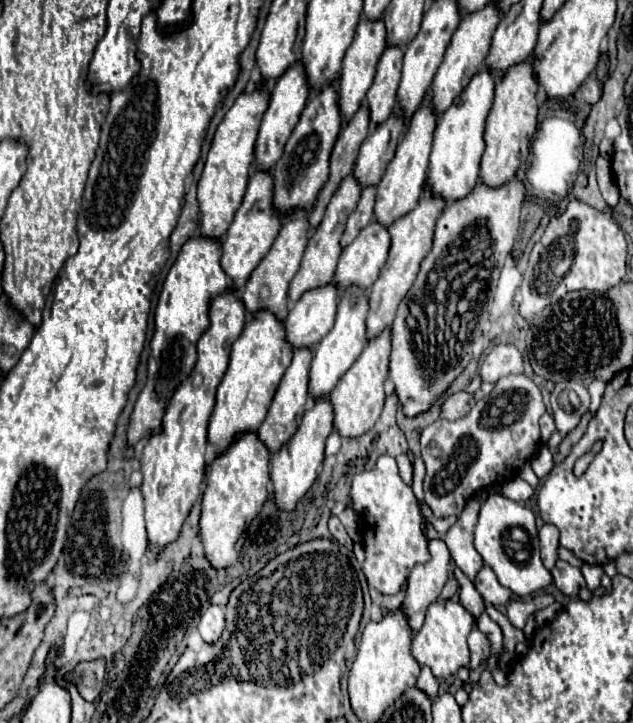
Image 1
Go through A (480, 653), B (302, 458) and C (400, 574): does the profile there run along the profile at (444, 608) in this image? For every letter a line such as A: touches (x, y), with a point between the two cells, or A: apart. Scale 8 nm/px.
A: touches (468, 645)
B: apart
C: apart

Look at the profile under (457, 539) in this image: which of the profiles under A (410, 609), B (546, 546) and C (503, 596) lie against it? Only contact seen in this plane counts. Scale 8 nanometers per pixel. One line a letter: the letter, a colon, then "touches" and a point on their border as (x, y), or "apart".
A: touches (447, 547)
B: apart
C: touches (477, 572)

